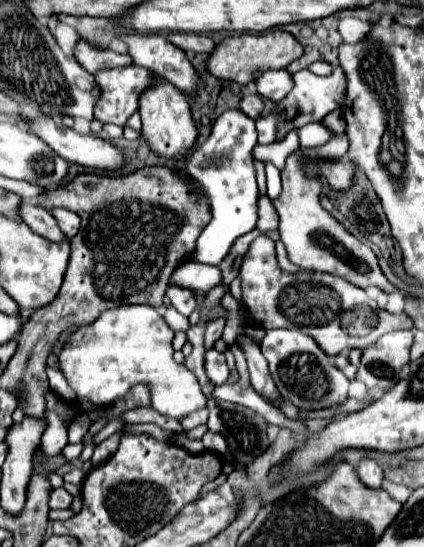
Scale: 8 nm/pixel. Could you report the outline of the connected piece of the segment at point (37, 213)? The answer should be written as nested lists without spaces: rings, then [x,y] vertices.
[[[22,203],[20,215],[24,219],[24,223],[38,235],[54,241],[54,243],[62,243],[66,241],[66,235],[60,231],[56,219],[52,217],[50,211],[46,211],[40,205],[32,205],[32,203]]]

